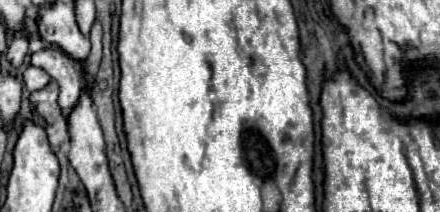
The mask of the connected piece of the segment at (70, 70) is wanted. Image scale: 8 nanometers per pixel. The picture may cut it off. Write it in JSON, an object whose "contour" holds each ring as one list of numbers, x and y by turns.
{"contour":[[46,46,38,52,34,52,30,56,30,64,36,68,46,70,52,80,56,80,60,84,60,110,64,114,64,118,68,118,72,114,72,110,76,108,80,94,84,90,84,76,82,72,76,68,76,64,58,48]]}

